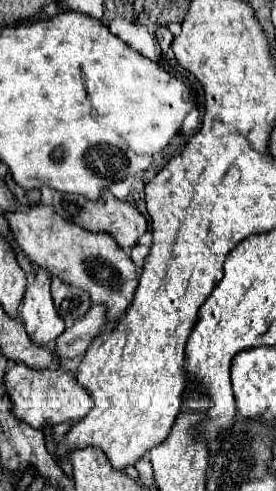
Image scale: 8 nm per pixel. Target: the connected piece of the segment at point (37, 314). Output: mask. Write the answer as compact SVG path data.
M35 266L35 278L25 288L19 316L27 326L27 334L37 344L49 344L65 330L65 322L59 320L53 306L49 292L49 274L39 266Z

